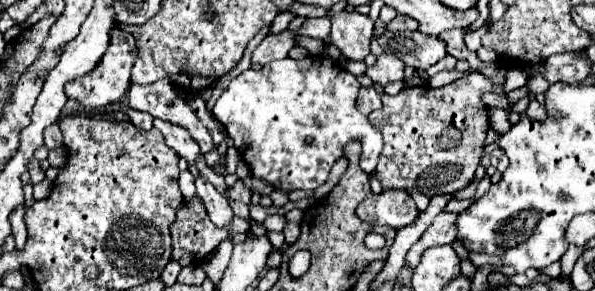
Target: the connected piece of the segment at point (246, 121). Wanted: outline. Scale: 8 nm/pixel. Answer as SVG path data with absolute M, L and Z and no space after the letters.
M307 56L303 60L283 58L269 62L261 70L249 68L235 76L211 112L223 124L227 136L233 138L237 152L247 162L255 178L287 194L293 190L315 190L327 180L331 166L343 156L345 146L353 140L359 140L365 150L365 172L371 174L375 170L383 138L355 106L359 88L361 84L357 76L343 70L327 56Z

